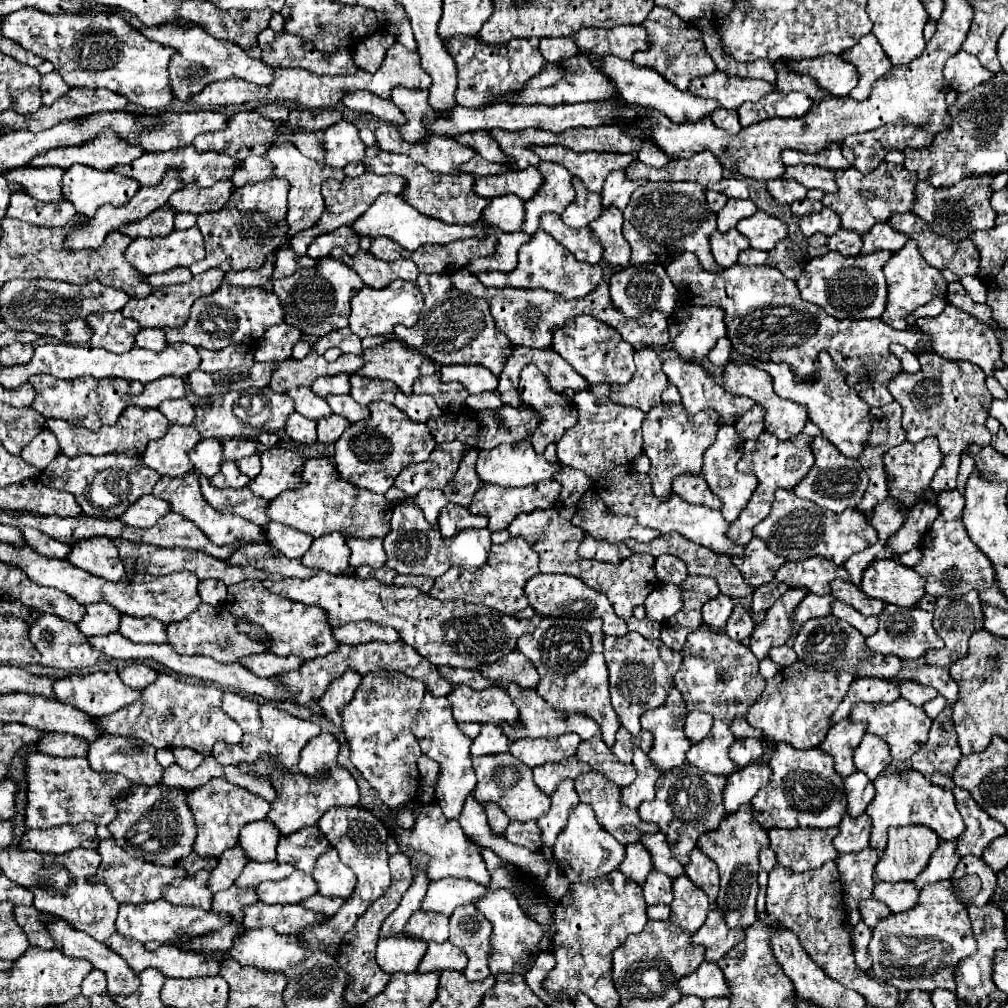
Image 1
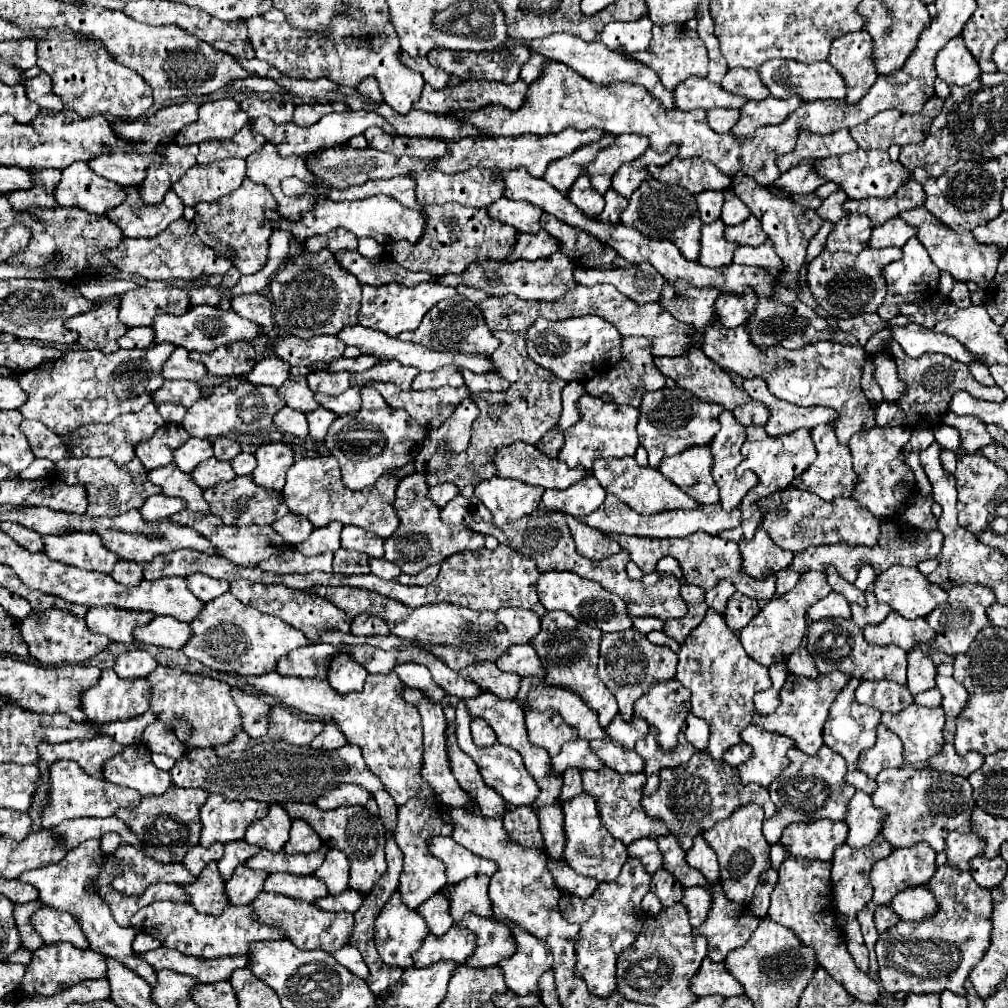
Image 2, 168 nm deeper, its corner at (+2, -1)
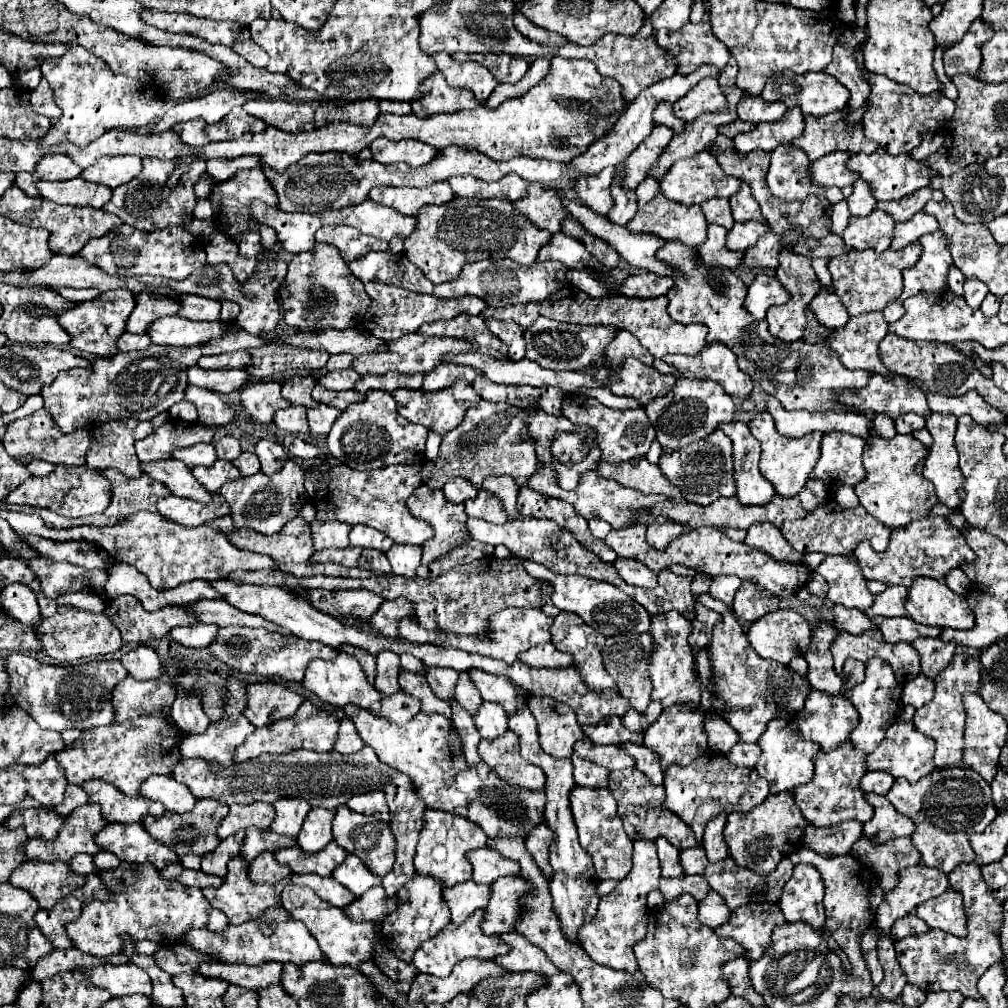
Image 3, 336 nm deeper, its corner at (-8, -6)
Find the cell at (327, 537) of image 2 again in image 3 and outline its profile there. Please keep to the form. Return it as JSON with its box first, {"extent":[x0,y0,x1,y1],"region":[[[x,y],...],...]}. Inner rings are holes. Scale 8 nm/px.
{"extent":[311,522,351,550],"region":[[[313,522],[311,532],[313,532],[315,550],[347,548],[349,530],[351,530],[351,526],[345,522]]]}

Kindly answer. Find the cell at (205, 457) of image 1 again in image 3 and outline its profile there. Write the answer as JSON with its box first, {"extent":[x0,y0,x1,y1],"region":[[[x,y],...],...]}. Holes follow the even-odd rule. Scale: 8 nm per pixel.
{"extent":[173,444,217,468],"region":[[[197,444],[185,450],[175,450],[173,458],[185,462],[187,468],[195,468],[195,466],[213,466],[213,462],[217,460],[217,454],[213,444]]]}

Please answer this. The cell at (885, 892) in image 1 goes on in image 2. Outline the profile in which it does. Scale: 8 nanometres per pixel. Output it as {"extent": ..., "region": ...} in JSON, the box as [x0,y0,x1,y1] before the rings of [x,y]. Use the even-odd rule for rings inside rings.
{"extent":[891,887,937,921],"region":[[[911,887],[897,893],[891,907],[903,921],[923,921],[937,911],[937,901],[927,887]]]}

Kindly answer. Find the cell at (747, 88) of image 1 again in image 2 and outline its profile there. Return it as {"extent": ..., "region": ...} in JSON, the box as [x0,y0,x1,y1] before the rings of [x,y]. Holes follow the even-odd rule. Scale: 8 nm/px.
{"extent":[673,77,745,111],"region":[[[689,77],[683,81],[683,85],[677,85],[673,91],[675,97],[675,107],[683,111],[691,109],[741,109],[745,103],[743,97],[735,97],[731,93],[725,93],[721,85],[711,83],[709,79],[703,77]]]}

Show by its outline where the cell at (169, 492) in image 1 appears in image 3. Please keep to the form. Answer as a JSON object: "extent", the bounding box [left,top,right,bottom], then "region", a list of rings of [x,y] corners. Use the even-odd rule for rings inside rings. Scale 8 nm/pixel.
{"extent":[141,458,211,504],"region":[[[171,458],[169,462],[155,462],[153,466],[141,466],[143,472],[149,472],[149,476],[161,484],[165,484],[171,494],[179,498],[191,498],[203,504],[211,502],[211,494],[193,478],[191,470],[181,464],[181,460]]]}

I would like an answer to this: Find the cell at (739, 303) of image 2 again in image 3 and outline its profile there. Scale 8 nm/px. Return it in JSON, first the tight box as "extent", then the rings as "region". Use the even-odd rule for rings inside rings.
{"extent":[743,274,789,320],"region":[[[759,274],[749,286],[743,306],[755,320],[765,320],[765,314],[773,304],[779,306],[785,304],[787,300],[789,292],[781,286],[781,282],[775,276]]]}

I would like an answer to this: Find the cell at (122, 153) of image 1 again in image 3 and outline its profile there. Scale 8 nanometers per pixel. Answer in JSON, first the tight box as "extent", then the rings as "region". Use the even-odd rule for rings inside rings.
{"extent":[151,90,259,134],"region":[[[215,90],[209,92],[207,96],[189,100],[189,102],[179,102],[175,104],[159,124],[151,128],[151,134],[161,134],[165,130],[171,130],[175,124],[185,122],[185,120],[195,120],[201,118],[207,124],[217,124],[225,114],[231,112],[233,106],[241,106],[249,98],[259,98],[257,92],[229,92],[229,90]]]}

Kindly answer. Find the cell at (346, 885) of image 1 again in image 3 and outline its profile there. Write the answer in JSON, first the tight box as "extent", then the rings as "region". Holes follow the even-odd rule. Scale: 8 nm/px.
{"extent":[333,854,381,896],"region":[[[347,854],[345,862],[341,866],[337,866],[337,870],[333,870],[333,880],[337,880],[339,884],[343,884],[351,894],[361,896],[365,890],[369,890],[371,886],[379,884],[381,880],[377,876],[373,876],[367,866],[353,854]]]}

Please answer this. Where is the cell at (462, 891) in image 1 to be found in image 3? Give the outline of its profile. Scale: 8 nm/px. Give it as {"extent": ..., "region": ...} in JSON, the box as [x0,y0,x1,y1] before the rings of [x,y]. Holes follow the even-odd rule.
{"extent":[481,876,531,934],"region":[[[503,876],[491,884],[491,898],[483,910],[481,930],[485,934],[513,932],[519,914],[519,900],[529,894],[531,886],[519,876]]]}

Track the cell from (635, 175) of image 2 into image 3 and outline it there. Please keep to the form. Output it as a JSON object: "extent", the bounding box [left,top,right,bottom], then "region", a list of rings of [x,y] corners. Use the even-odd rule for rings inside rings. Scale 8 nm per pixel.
{"extent":[649,86,745,182],"region":[[[737,86],[725,88],[723,92],[727,96],[727,102],[729,102],[731,110],[729,112],[721,112],[721,114],[703,114],[701,118],[689,122],[687,128],[685,128],[685,134],[673,136],[673,140],[669,142],[665,152],[659,156],[655,166],[649,170],[651,178],[655,178],[659,182],[677,160],[689,158],[689,156],[695,156],[695,154],[703,152],[713,142],[713,138],[717,136],[717,128],[721,124],[733,122],[737,118],[735,104],[745,96],[745,92],[737,90]]]}

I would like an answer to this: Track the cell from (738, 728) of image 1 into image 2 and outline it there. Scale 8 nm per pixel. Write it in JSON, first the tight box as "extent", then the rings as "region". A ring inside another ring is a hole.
{"extent":[739,723,795,787],"region":[[[753,723],[741,731],[741,739],[753,749],[751,761],[745,761],[743,765],[739,765],[741,781],[745,785],[757,783],[757,785],[769,787],[773,779],[789,765],[787,751],[795,747],[795,741],[789,741],[789,737],[765,731],[763,727]]]}

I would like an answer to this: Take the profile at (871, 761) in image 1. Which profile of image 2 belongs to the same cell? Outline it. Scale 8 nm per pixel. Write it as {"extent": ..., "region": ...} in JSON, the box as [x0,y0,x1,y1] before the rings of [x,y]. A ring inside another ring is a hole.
{"extent":[859,723,903,777],"region":[[[879,723],[877,743],[859,755],[859,769],[869,777],[877,777],[879,771],[887,767],[901,767],[903,763],[903,745],[899,737],[895,737],[895,733]]]}

